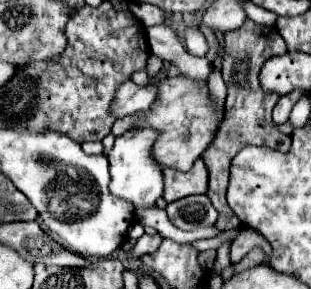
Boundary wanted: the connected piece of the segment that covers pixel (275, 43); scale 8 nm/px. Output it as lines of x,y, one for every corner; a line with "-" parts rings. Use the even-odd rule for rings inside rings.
246,20
238,30
228,30
224,34
224,54
222,54
222,74
224,74
224,82
228,86
228,98
226,98
226,122
232,124
224,124
221,122
216,133
216,140
212,142
212,146
204,152
204,162
208,166
210,172
210,186
206,196
212,200
214,208
218,210
218,222
216,226
220,230
230,230
230,228
240,228
240,218
236,218
236,214
232,214
232,208
226,202
226,188
228,188
228,168
230,162
234,158
236,152
240,152
246,146
268,146
268,148
276,148
280,152
288,152
290,150
290,136
282,134
278,130
278,126
274,126
272,122
272,108
276,106
280,94
276,92
266,92
260,86
258,74
264,66
264,62
272,56
284,54
286,50
286,42
284,38
278,34
276,28
270,26
260,26
252,20
-
234,122
238,122
238,130
234,128

